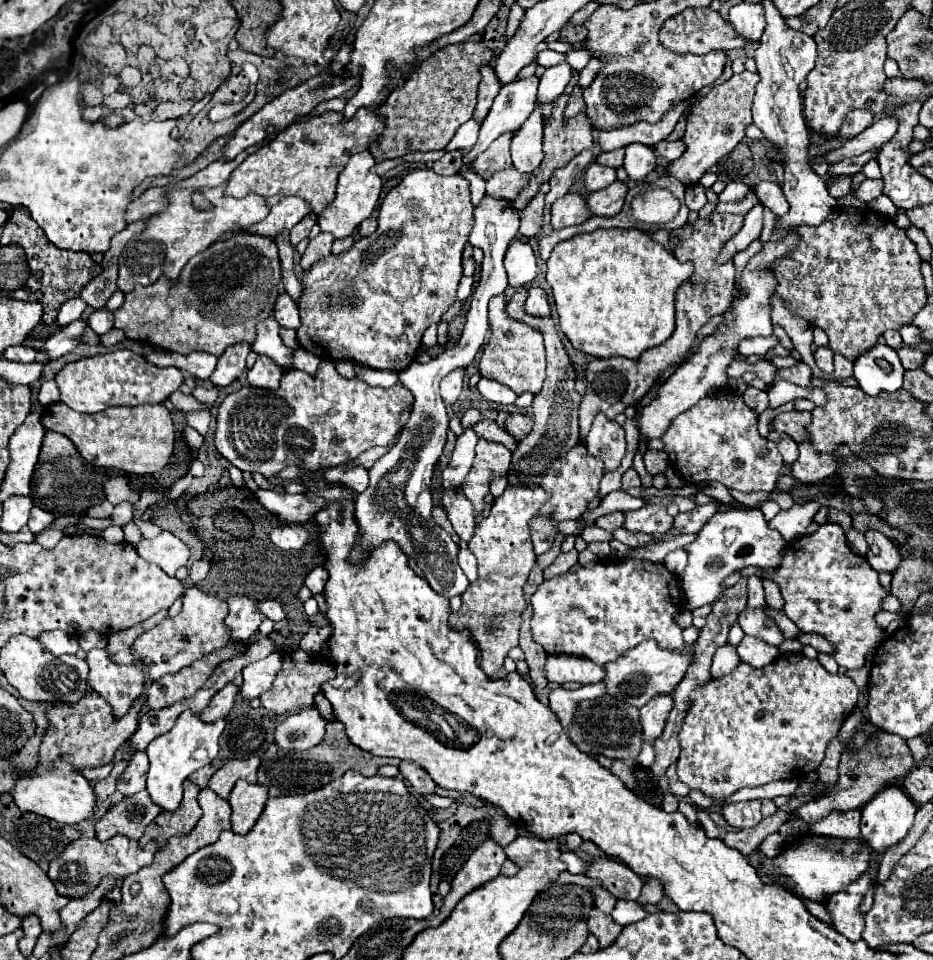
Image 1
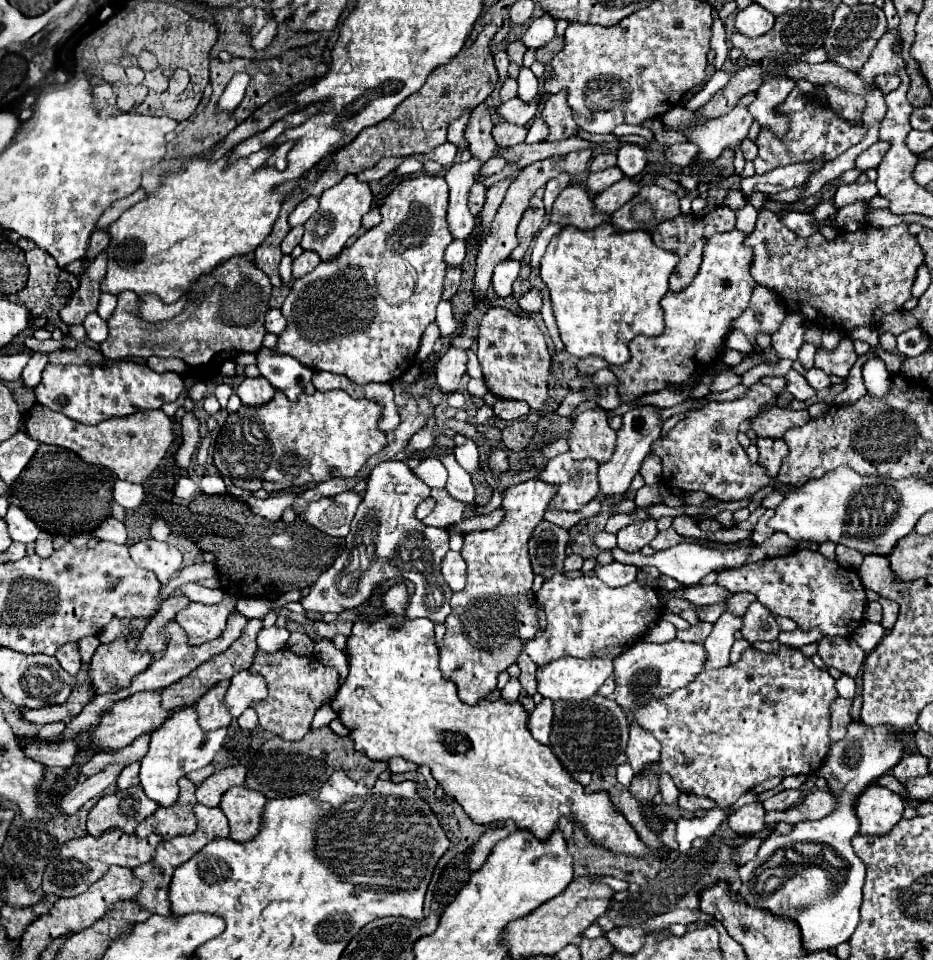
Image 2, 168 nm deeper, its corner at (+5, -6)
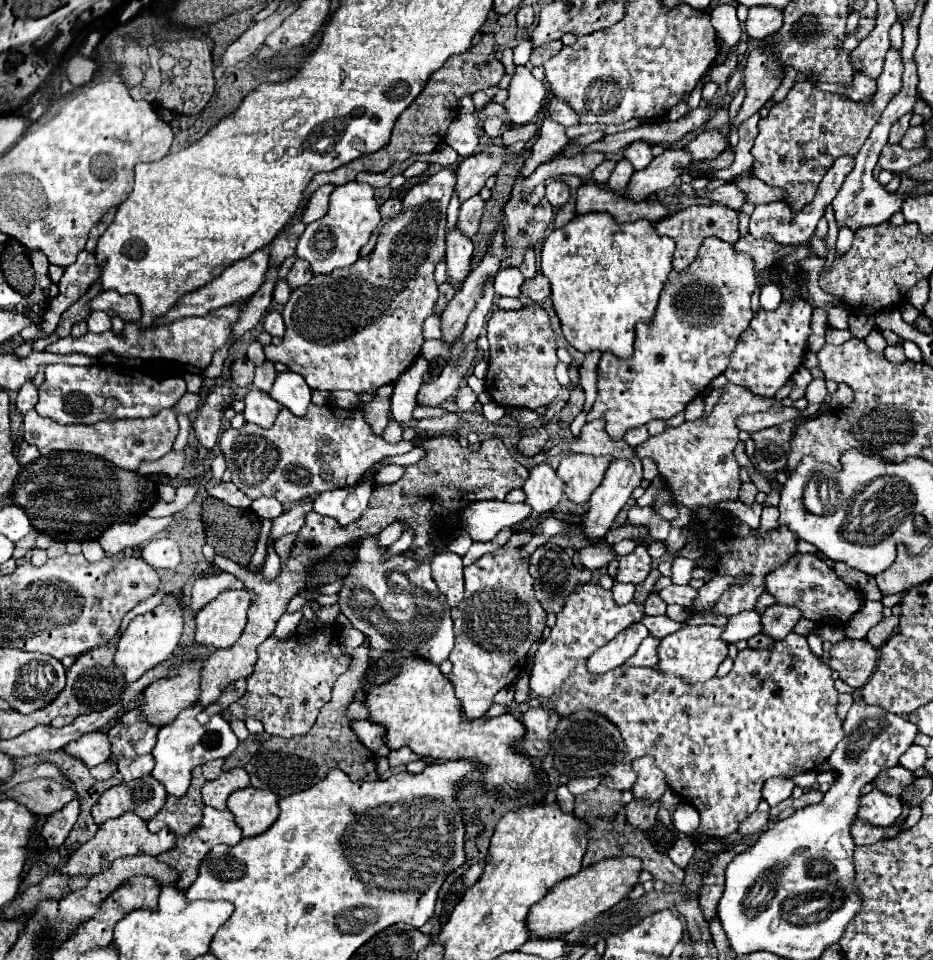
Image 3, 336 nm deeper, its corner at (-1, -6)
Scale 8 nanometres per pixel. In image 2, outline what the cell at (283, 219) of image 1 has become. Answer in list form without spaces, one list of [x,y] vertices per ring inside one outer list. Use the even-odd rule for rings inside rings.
[[[306,198],[292,210],[292,214],[288,216],[288,224],[290,226],[304,224],[316,210],[318,210],[318,198]]]

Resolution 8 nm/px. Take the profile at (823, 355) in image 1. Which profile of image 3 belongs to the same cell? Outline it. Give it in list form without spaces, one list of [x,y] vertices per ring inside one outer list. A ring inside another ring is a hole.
[[[812,380],[810,384],[808,384],[808,388],[806,388],[806,394],[804,394],[804,398],[808,400],[808,404],[822,404],[824,402],[824,398],[826,398],[826,384],[824,384],[824,380]]]

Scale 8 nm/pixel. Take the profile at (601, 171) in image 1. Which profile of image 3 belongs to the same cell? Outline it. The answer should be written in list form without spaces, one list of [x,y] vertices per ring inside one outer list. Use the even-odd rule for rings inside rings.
[[[622,158],[622,160],[616,164],[616,168],[614,168],[614,172],[612,172],[610,180],[608,180],[608,188],[614,190],[614,192],[622,192],[622,190],[628,186],[632,174],[634,174],[632,164],[630,164],[626,158]]]

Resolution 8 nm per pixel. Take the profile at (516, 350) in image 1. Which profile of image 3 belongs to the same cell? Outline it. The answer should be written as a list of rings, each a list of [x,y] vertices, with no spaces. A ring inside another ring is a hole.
[[[538,304],[522,310],[496,310],[488,318],[486,326],[490,342],[490,360],[484,386],[492,402],[504,408],[530,410],[550,404],[558,396],[560,384],[554,376],[554,368],[558,364],[558,346],[546,310]]]

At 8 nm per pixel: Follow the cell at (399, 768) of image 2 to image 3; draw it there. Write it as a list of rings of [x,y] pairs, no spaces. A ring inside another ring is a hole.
[[[398,748],[398,750],[390,750],[388,754],[388,762],[390,766],[402,766],[402,764],[408,764],[408,762],[414,762],[418,760],[418,756],[410,750],[410,748]]]

